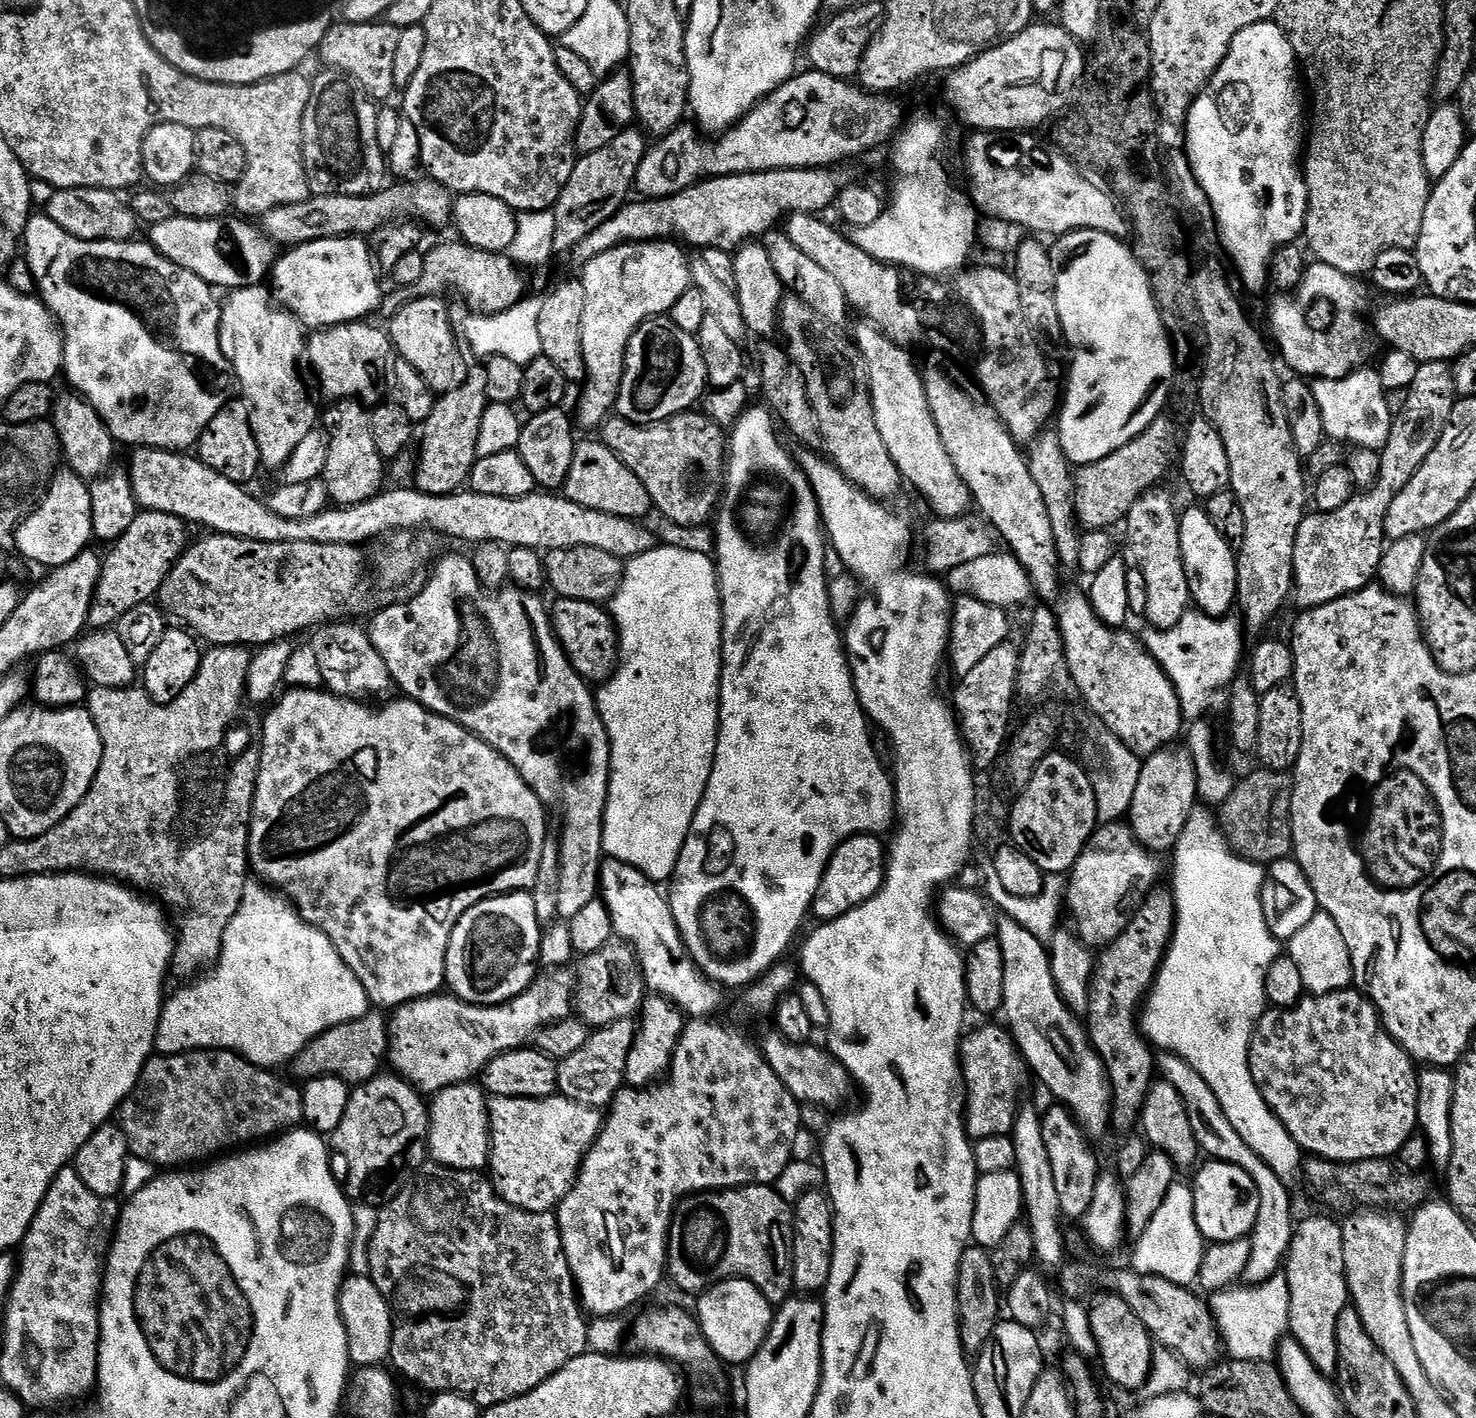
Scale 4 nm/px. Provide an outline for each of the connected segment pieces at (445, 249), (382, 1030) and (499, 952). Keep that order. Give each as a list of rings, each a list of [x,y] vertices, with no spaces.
[[[463,242],[440,244],[424,257],[424,273],[418,278],[414,292],[417,297],[437,296],[457,292],[468,300],[473,313],[499,313],[525,299],[524,276],[507,255],[499,252],[483,252]]]
[[[370,1010],[362,1018],[358,1018],[354,1022],[346,1022],[342,1026],[334,1026],[323,1032],[318,1038],[314,1038],[297,1054],[296,1059],[291,1061],[290,1068],[293,1068],[304,1082],[319,1076],[337,1076],[339,1080],[346,1081],[349,1086],[364,1084],[367,1080],[381,1075],[383,1068],[380,1067],[385,1067],[388,1054],[388,1026],[389,1021],[383,1011]]]
[[[531,891],[505,892],[502,896],[491,896],[488,900],[478,902],[473,908],[466,910],[466,914],[462,914],[458,926],[454,926],[454,930],[452,931],[450,946],[448,947],[448,953],[446,954],[446,974],[444,975],[444,979],[447,987],[450,989],[451,995],[455,996],[458,1000],[465,1000],[467,1004],[481,1004],[484,1008],[506,1004],[516,996],[521,996],[538,976],[541,935],[542,925],[538,922],[538,914],[534,914],[534,898],[532,897]]]

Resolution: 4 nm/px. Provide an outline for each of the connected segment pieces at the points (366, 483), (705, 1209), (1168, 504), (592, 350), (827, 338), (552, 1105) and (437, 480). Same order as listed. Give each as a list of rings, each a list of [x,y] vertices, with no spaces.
[[[338,400],[327,405],[329,408],[322,412],[322,431],[328,442],[326,450],[326,466],[322,477],[329,501],[333,505],[349,508],[355,504],[361,504],[372,500],[381,491],[380,483],[384,480],[384,467],[386,461],[380,455],[378,446],[374,446],[374,432],[372,430],[372,413],[358,400]]]
[[[767,1184],[693,1194],[680,1201],[668,1231],[667,1275],[684,1292],[703,1293],[722,1280],[751,1280],[774,1306],[793,1295],[793,1205]]]
[[[1164,486],[1151,488],[1134,502],[1128,511],[1128,544],[1132,547],[1132,556],[1138,562],[1142,578],[1146,578],[1146,610],[1143,615],[1153,628],[1164,632],[1170,626],[1178,626],[1182,618],[1190,611],[1192,595],[1186,578],[1186,566],[1182,558],[1180,541],[1180,516],[1172,505],[1172,496]]]
[[[645,240],[642,244],[619,244],[618,246],[614,246],[614,250],[606,250],[606,254],[598,254],[598,258],[589,260],[583,265],[584,274],[579,277],[579,280],[582,286],[585,287],[585,305],[582,307],[581,316],[581,344],[582,354],[584,355],[584,375],[586,379],[582,384],[584,389],[580,392],[580,401],[576,404],[576,414],[574,412],[574,420],[579,427],[581,424],[584,428],[599,429],[601,425],[613,415],[616,398],[620,395],[620,387],[622,386],[622,378],[624,377],[624,355],[628,352],[628,343],[632,335],[636,333],[636,328],[642,326],[642,322],[652,320],[655,316],[663,316],[671,313],[674,302],[678,302],[678,298],[682,298],[682,294],[686,294],[686,290],[693,287],[689,257],[687,255],[684,256],[683,250],[679,248],[679,246],[681,247],[679,243],[676,243],[677,245],[668,243],[676,242]]]
[[[799,294],[785,295],[780,304],[778,328],[788,339],[786,351],[788,357],[802,370],[808,387],[808,397],[814,406],[814,414],[818,414],[818,426],[823,451],[827,459],[836,465],[836,469],[854,486],[873,498],[888,498],[899,490],[902,477],[894,458],[890,458],[890,450],[886,450],[886,442],[882,442],[882,434],[878,434],[878,422],[874,422],[874,406],[872,405],[872,387],[870,387],[870,370],[868,359],[860,351],[857,341],[844,336],[842,327],[833,321],[822,318],[817,310],[807,305]]]
[[[559,1094],[544,1100],[493,1096],[488,1102],[488,1124],[492,1127],[490,1179],[496,1193],[515,1208],[552,1212],[574,1186],[580,1165],[599,1138],[602,1112]]]
[[[483,363],[463,365],[462,379],[456,387],[435,401],[430,416],[422,423],[424,437],[420,440],[420,457],[416,460],[415,487],[432,496],[447,496],[469,479],[478,459],[478,426],[490,403],[486,394],[486,367]]]

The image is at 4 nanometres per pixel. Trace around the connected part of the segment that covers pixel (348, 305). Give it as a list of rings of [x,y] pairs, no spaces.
[[[342,236],[340,238],[322,238],[321,240],[315,240],[314,242],[306,242],[305,244],[298,244],[287,249],[288,252],[279,257],[276,263],[272,266],[270,273],[270,281],[272,280],[271,287],[274,289],[274,296],[279,303],[283,305],[287,311],[291,312],[297,320],[302,323],[303,327],[308,330],[323,330],[325,328],[333,328],[336,324],[350,324],[353,322],[363,321],[368,318],[368,315],[375,310],[379,304],[382,304],[382,296],[380,300],[380,276],[378,271],[378,265],[373,257],[372,250],[369,241],[363,236]]]

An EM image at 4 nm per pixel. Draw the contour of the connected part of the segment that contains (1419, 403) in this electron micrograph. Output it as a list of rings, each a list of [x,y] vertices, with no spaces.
[[[1426,362],[1419,365],[1417,373],[1411,387],[1407,389],[1407,396],[1404,402],[1404,409],[1394,416],[1392,421],[1392,429],[1390,430],[1390,438],[1386,442],[1386,446],[1380,452],[1381,458],[1381,474],[1377,478],[1375,487],[1367,489],[1363,494],[1357,494],[1352,497],[1350,502],[1346,502],[1346,506],[1342,506],[1339,510],[1333,512],[1313,511],[1311,514],[1305,515],[1304,521],[1298,526],[1298,534],[1294,542],[1294,604],[1296,600],[1297,609],[1307,610],[1317,608],[1326,602],[1334,602],[1343,596],[1349,596],[1355,592],[1360,592],[1364,588],[1369,587],[1373,583],[1374,577],[1380,571],[1380,559],[1386,547],[1386,537],[1384,535],[1384,515],[1386,510],[1390,510],[1390,505],[1394,503],[1394,498],[1398,498],[1398,494],[1402,494],[1402,490],[1406,486],[1406,482],[1410,482],[1410,478],[1414,478],[1414,474],[1418,474],[1418,466],[1422,466],[1422,462],[1426,462],[1426,458],[1430,458],[1430,450],[1434,450],[1434,446],[1438,442],[1438,438],[1442,438],[1442,430],[1447,426],[1450,414],[1454,410],[1458,395],[1456,393],[1455,374],[1451,363],[1443,364],[1442,362]]]

